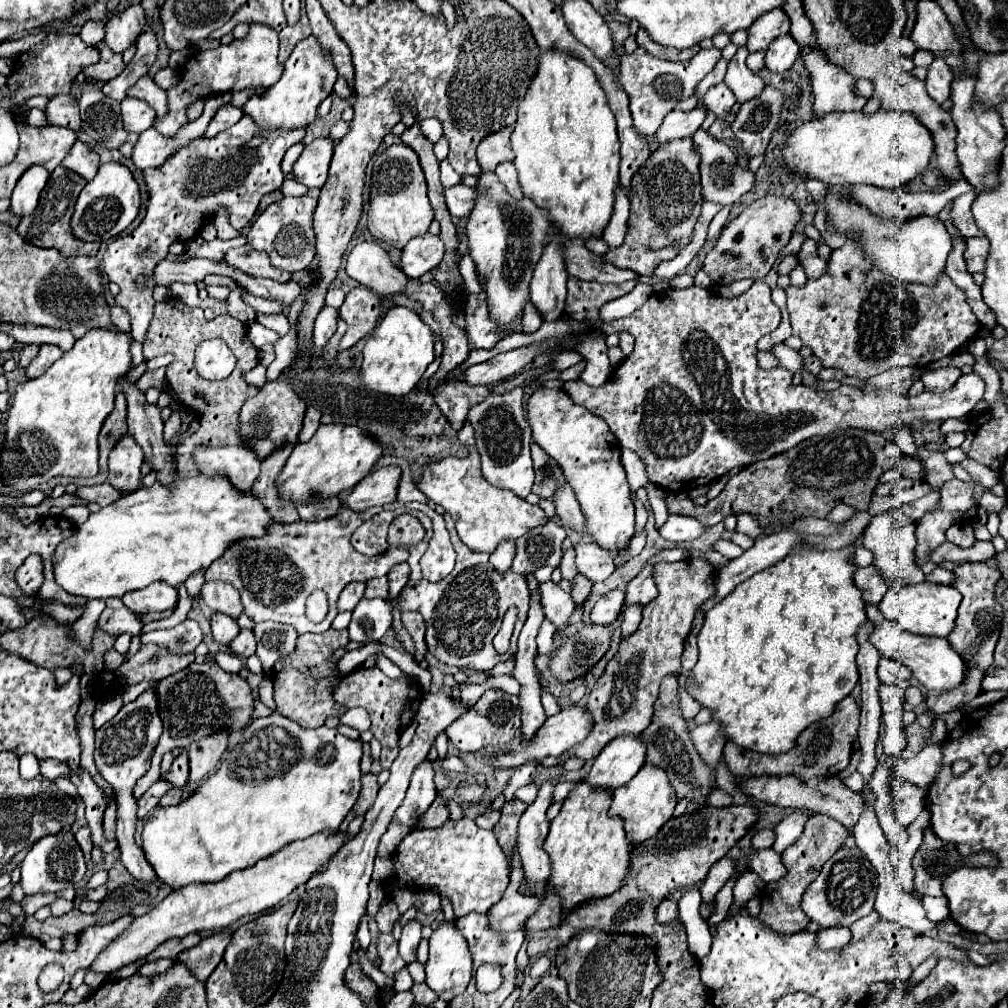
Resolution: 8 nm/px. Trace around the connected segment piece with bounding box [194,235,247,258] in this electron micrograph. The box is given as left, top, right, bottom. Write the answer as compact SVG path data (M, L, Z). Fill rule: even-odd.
M242 235L230 240L220 240L220 238L216 238L216 240L204 244L194 256L204 256L204 258L222 258L222 256L226 254L226 250L238 248L246 243L246 237Z

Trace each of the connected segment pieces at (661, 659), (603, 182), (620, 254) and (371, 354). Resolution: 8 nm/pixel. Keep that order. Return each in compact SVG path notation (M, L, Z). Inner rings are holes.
M688 558L682 562L658 562L654 570L654 582L658 596L644 606L642 622L638 630L622 638L618 654L608 662L604 674L596 680L586 708L594 716L594 728L590 736L564 752L560 764L568 756L578 756L584 760L596 758L600 748L612 738L622 734L642 734L642 730L652 722L654 702L660 694L660 684L666 676L680 676L680 658L684 652L684 642L692 630L694 614L698 604L714 596L714 572L716 568L706 558Z
M558 48L544 50L538 56L536 76L532 78L524 100L518 106L518 120L510 136L516 154L516 170L524 196L530 196L538 206L550 212L550 220L568 238L602 236L614 206L614 188L618 184L620 142L616 136L616 120L608 106L606 94L594 70L576 58L572 52Z
M690 138L672 140L660 144L656 152L642 164L642 168L634 174L630 184L630 216L626 222L626 238L618 248L610 248L602 258L620 268L630 268L640 276L652 276L654 268L662 260L672 260L682 252L686 244L690 244L694 226L702 208L700 194L700 176L698 176L698 156L694 156L694 148ZM656 236L670 236L674 244L662 250L650 250L648 244Z
M390 308L382 322L368 336L364 346L362 362L362 382L376 392L390 396L404 396L422 378L428 364L434 360L434 340L432 330L422 318L408 308ZM382 372L382 374L380 374Z

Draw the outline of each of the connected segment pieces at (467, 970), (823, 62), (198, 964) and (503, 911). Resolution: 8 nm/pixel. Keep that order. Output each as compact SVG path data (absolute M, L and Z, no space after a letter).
M442 920L440 926L430 936L430 956L426 962L426 984L438 992L438 996L446 1002L462 994L472 978L472 956L468 950L468 942L456 926L456 920Z
M804 48L802 58L810 72L814 112L818 116L834 110L862 110L866 100L856 94L856 80L850 72L830 64L820 48Z
M230 932L212 934L208 938L202 938L198 946L184 950L178 956L178 960L182 960L200 982L206 982L208 976L214 972L214 968L220 964L228 942L230 942Z
M516 845L512 859L510 884L506 890L506 896L498 904L494 904L494 908L490 908L490 924L496 930L522 930L528 918L534 916L536 910L542 906L542 898L522 896L518 892L524 871Z

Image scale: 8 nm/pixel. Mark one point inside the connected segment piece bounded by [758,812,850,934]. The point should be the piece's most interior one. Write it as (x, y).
(823, 836)

